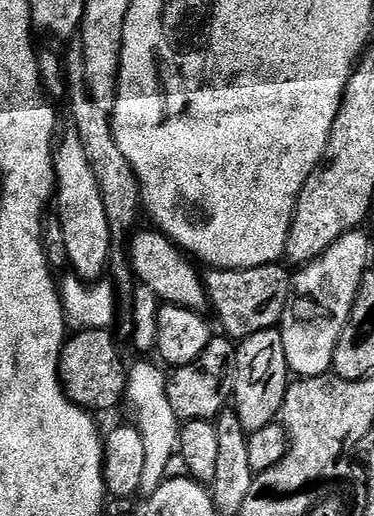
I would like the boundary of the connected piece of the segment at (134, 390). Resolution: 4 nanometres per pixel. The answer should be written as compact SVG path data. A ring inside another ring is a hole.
M138 359L138 361L133 364L131 362L127 368L127 402L131 403L132 411L134 413L134 425L141 433L141 438L143 440L144 446L144 468L143 468L143 478L140 479L139 496L143 500L149 500L152 495L159 490L163 481L167 478L168 472L166 469L172 459L172 457L177 454L179 445L179 435L181 433L181 420L172 410L172 403L168 401L167 393L167 372L163 371L154 363L146 360L150 359Z

